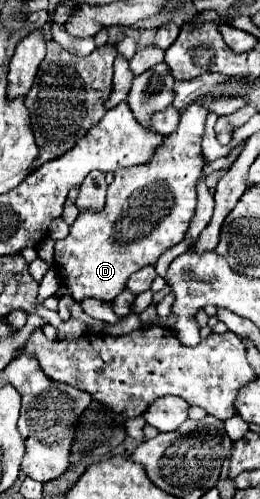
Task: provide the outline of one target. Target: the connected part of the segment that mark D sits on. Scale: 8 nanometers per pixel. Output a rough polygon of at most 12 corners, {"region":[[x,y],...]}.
{"region":[[209,111],[55,241],[73,299],[115,299],[183,239]]}

